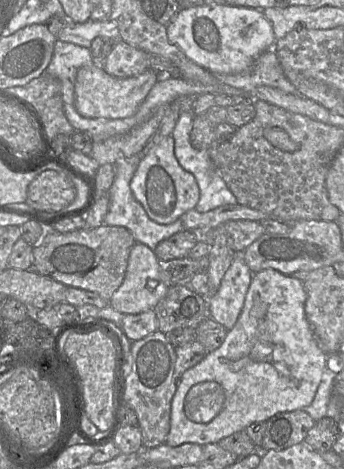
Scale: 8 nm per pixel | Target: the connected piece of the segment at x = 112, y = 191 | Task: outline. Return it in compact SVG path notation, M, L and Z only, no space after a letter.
M137 156L118 160L114 163L115 177L109 189L109 210L104 218L103 224L126 228L131 233L136 243L142 243L154 251L161 241L184 230L184 227L180 219L168 225L156 223L148 217L143 206L136 200L130 189L130 182L137 169L139 160L140 156Z

